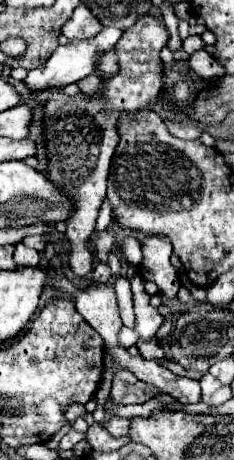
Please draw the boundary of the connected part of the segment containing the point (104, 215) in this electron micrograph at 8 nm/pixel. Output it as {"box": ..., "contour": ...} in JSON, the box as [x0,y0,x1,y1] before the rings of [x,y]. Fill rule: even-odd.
{"box":[97,200,111,230],"contour":[[[103,200],[101,210],[99,210],[99,218],[97,218],[97,230],[105,230],[111,222],[111,206],[107,200]]]}

